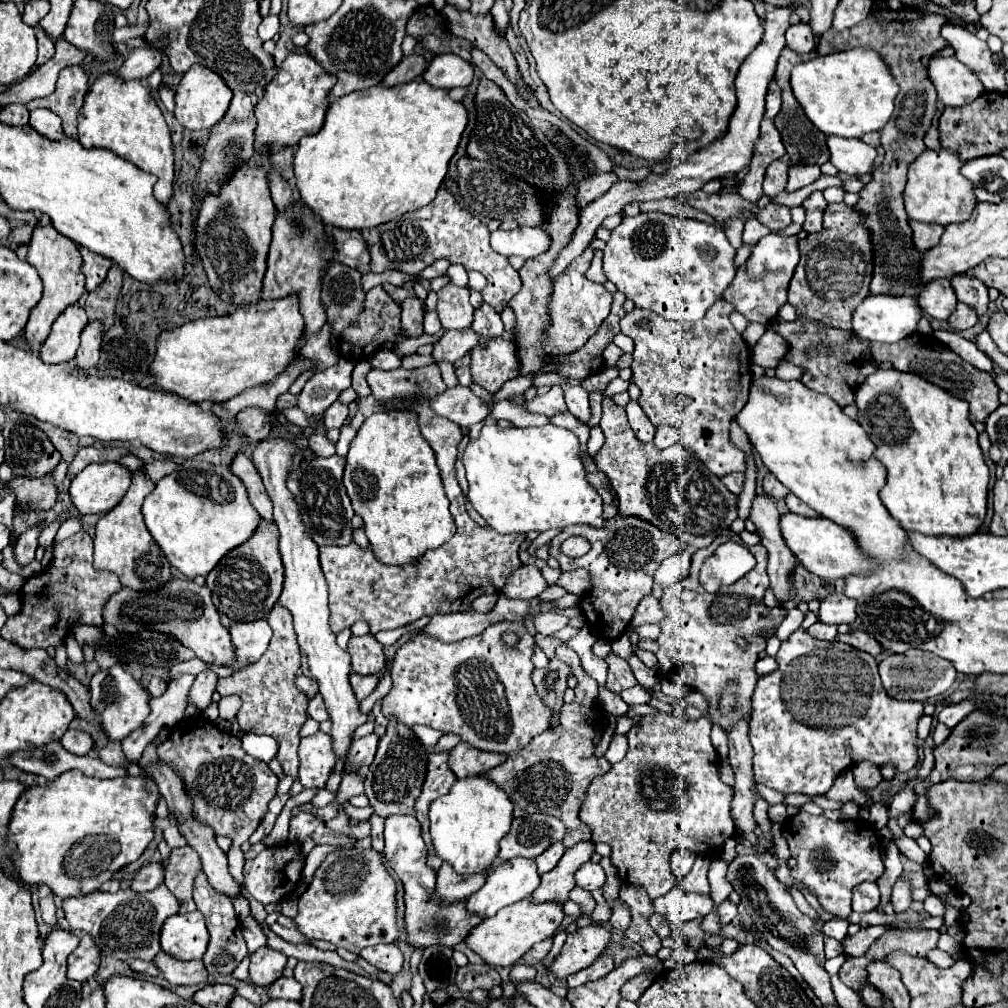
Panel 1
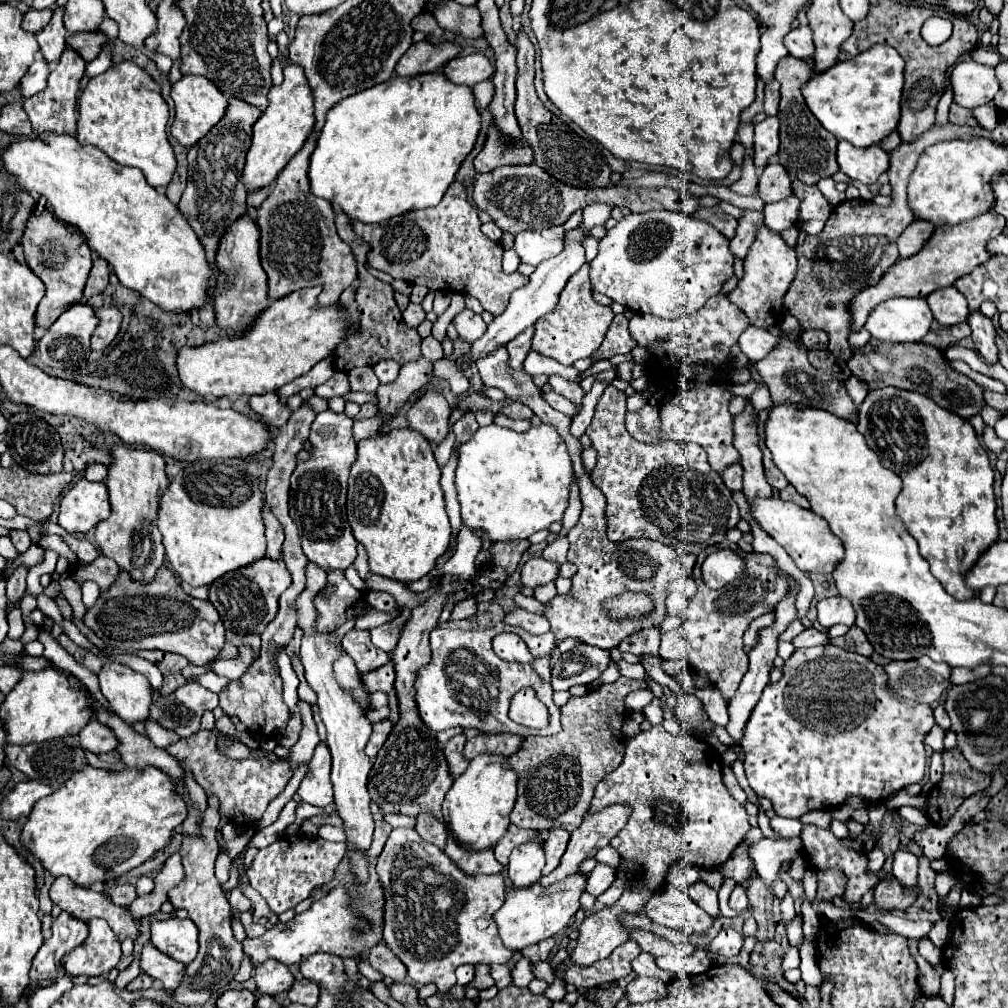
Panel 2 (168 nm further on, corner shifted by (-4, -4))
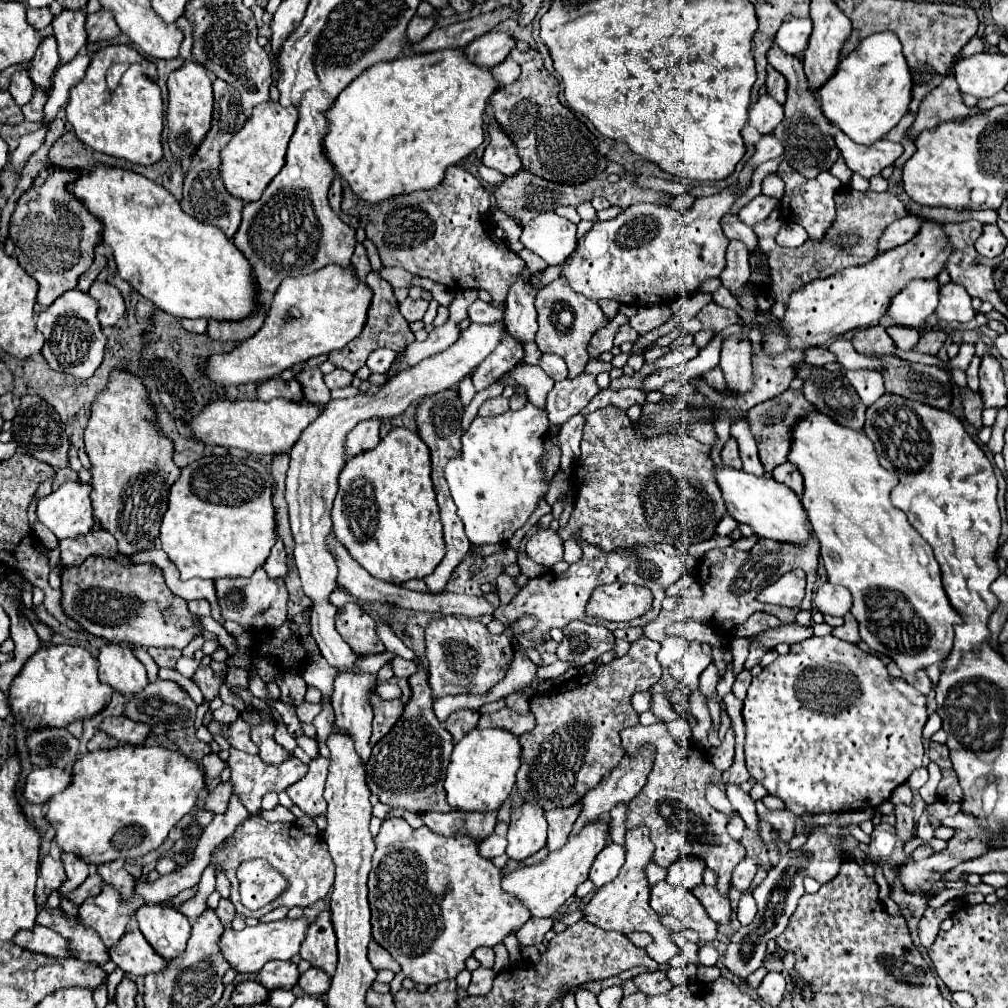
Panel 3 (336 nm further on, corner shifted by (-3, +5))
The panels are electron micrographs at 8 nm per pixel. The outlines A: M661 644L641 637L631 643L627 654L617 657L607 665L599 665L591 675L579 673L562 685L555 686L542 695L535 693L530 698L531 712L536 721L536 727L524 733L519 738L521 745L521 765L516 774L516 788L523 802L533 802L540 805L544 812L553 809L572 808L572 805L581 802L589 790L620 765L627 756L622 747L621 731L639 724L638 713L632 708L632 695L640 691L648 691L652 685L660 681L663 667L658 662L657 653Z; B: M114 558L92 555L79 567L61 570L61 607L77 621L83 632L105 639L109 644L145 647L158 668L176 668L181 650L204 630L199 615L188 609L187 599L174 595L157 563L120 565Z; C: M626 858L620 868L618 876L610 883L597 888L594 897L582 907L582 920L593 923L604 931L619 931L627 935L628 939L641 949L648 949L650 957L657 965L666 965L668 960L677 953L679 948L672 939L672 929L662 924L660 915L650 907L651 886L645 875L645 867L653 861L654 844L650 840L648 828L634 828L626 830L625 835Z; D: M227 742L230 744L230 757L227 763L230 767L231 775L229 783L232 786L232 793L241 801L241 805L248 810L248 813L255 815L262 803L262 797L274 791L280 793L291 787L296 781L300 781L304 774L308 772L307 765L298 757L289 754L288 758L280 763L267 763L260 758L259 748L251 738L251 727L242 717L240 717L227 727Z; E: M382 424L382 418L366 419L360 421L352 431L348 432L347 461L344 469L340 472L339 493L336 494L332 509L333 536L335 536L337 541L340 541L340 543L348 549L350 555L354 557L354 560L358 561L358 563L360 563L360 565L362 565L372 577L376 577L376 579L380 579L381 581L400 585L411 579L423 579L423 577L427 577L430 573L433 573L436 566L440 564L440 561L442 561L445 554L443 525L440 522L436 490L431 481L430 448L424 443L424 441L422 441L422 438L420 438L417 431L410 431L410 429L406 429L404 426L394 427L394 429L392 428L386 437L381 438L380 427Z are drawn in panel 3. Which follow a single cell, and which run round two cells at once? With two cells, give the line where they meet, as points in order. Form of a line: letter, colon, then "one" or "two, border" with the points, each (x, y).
A: one
B: two, border (147, 648), (171, 646), (180, 650)
C: two, border (627, 935), (632, 930), (645, 930), (653, 940), (648, 948)
D: two, border (231, 748), (235, 747), (239, 750), (258, 754)
E: two, border (381, 438), (373, 447), (368, 450), (361, 450), (347, 459)

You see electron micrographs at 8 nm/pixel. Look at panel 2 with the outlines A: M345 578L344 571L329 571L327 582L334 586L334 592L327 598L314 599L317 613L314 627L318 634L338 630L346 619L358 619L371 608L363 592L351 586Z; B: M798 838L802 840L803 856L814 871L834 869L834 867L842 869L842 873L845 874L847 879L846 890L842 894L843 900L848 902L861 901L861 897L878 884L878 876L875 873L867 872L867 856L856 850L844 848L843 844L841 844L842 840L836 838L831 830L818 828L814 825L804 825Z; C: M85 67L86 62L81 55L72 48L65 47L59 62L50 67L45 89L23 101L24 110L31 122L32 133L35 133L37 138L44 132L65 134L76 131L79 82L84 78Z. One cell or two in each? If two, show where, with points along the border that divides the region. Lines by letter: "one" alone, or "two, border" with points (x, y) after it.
A: one
B: one
C: one

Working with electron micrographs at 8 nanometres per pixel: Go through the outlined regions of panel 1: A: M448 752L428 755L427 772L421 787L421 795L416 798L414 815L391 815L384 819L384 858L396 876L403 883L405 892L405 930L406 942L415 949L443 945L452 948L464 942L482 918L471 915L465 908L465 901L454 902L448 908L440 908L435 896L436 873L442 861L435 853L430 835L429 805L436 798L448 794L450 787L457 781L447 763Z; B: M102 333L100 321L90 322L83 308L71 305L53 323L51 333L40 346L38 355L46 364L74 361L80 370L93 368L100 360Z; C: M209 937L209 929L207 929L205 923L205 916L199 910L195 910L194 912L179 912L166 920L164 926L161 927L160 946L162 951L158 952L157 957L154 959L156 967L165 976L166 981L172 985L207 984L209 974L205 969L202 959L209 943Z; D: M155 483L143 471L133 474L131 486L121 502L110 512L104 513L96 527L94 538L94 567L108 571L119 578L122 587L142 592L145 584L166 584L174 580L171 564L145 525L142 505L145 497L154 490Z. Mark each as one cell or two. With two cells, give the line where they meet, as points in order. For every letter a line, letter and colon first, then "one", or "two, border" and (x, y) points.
A: two, border (414, 814), (420, 825), (421, 837), (426, 846), (426, 863), (436, 872)
B: two, border (89, 320), (80, 333), (74, 360)
C: two, border (161, 951), (178, 959), (201, 960)
D: one

